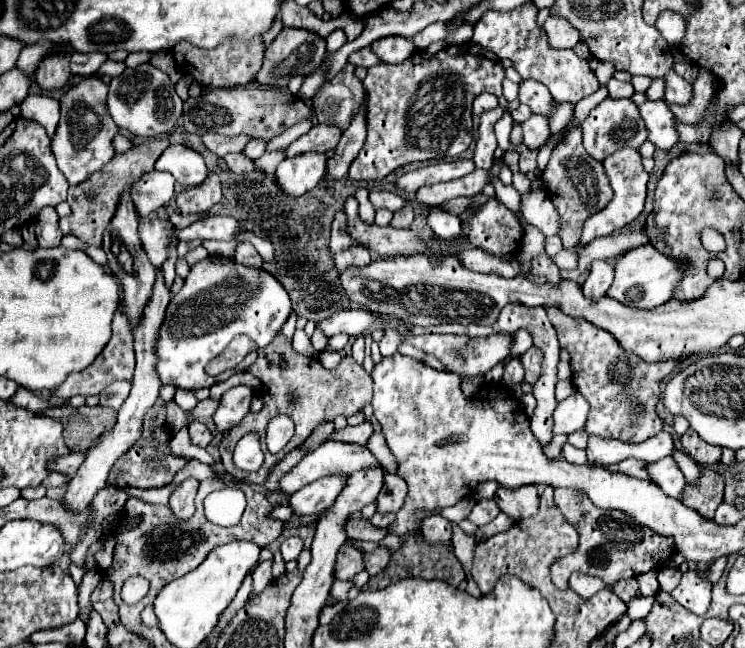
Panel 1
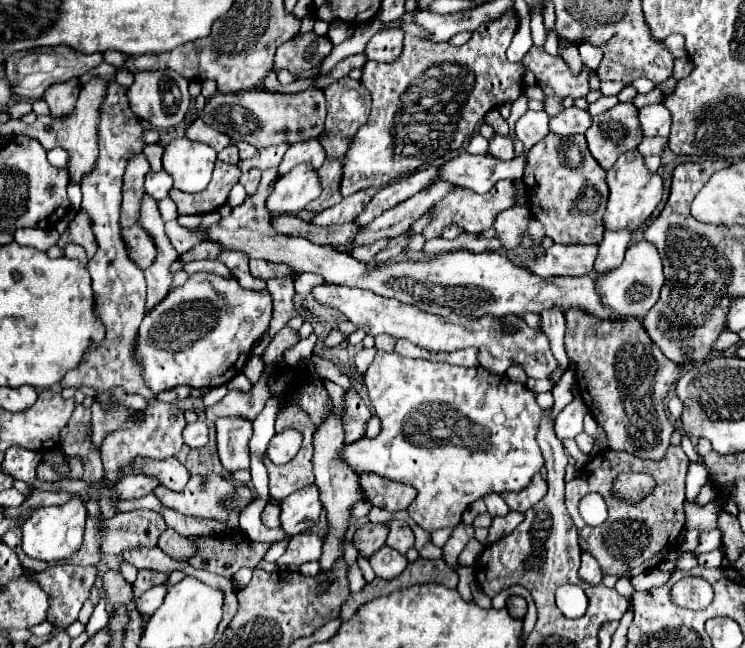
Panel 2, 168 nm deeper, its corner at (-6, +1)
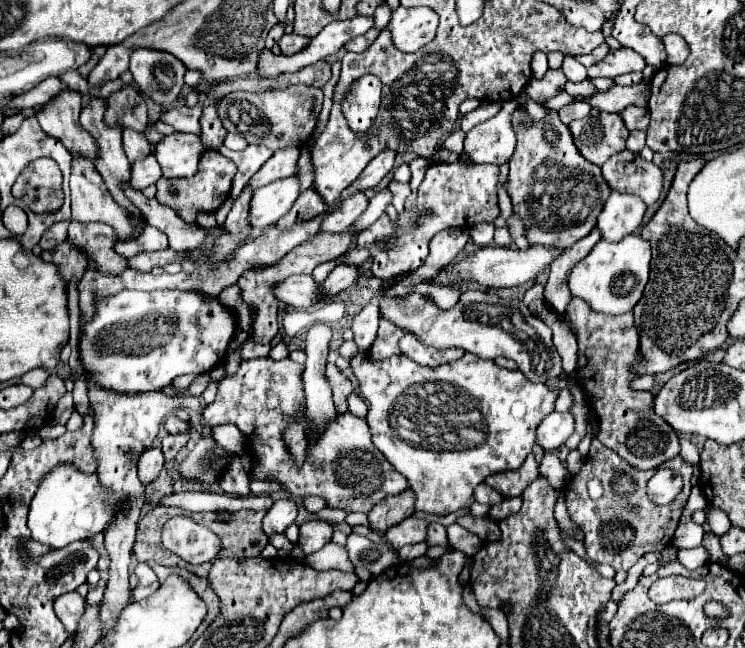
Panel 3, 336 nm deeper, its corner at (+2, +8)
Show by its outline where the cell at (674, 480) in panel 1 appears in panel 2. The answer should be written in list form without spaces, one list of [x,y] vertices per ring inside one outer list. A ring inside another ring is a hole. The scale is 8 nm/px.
[[[689,501],[685,503],[687,521],[685,521],[685,529],[681,535],[681,549],[683,551],[693,551],[697,547],[697,539],[699,539],[701,531],[709,531],[709,529],[717,527],[719,511],[723,511],[723,507],[717,505],[715,501],[707,503],[703,507],[697,503],[689,503]]]

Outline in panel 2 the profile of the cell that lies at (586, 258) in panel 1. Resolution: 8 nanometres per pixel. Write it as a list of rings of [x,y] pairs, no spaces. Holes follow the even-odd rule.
[[[551,245],[541,257],[521,263],[523,269],[539,277],[581,277],[593,273],[597,245]]]

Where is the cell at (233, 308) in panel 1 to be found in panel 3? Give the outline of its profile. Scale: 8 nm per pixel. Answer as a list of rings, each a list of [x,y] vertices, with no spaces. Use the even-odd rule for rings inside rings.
[[[123,290],[97,304],[97,314],[93,322],[83,326],[79,350],[83,368],[93,380],[97,380],[105,388],[131,394],[145,390],[161,390],[163,386],[171,384],[175,376],[181,374],[209,374],[209,370],[223,362],[235,332],[237,332],[237,312],[233,308],[223,306],[215,296],[205,296],[203,292],[195,290],[189,292]]]

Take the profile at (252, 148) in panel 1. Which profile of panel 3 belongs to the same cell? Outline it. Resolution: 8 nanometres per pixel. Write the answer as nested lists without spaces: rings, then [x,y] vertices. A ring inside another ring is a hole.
[[[227,134],[225,136],[225,146],[229,150],[245,150],[247,142],[245,142],[245,138],[241,138],[241,134]]]

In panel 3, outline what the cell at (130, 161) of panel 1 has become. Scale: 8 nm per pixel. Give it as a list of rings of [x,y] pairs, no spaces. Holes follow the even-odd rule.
[[[65,238],[61,242],[61,246],[53,248],[53,250],[43,250],[41,258],[45,262],[55,262],[61,268],[61,274],[65,280],[69,278],[81,278],[81,274],[85,272],[87,266],[87,254],[83,250],[77,250],[77,246],[73,246],[69,242],[69,238]]]

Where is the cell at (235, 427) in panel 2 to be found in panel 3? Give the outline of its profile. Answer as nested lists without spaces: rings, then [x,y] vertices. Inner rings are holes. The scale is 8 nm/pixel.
[[[233,458],[229,466],[225,466],[225,474],[221,474],[219,478],[219,486],[227,494],[239,494],[239,496],[249,494],[249,478],[241,462],[237,462],[237,458]]]

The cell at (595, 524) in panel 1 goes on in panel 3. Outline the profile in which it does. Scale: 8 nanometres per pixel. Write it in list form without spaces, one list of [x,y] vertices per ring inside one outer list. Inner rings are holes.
[[[595,438],[595,440],[591,442],[591,450],[589,450],[589,454],[587,454],[587,458],[585,458],[583,468],[581,468],[577,474],[573,474],[571,480],[567,482],[567,486],[563,488],[563,498],[565,498],[565,504],[567,504],[567,512],[569,512],[569,516],[581,526],[581,530],[585,532],[585,540],[583,540],[583,542],[585,542],[587,556],[593,558],[593,560],[599,562],[599,564],[609,564],[609,566],[613,566],[615,570],[629,570],[643,554],[647,554],[647,552],[659,552],[659,550],[663,550],[663,548],[667,548],[667,546],[671,544],[673,532],[677,530],[677,524],[679,524],[679,518],[681,518],[681,506],[683,506],[683,504],[687,502],[687,498],[689,498],[691,474],[693,474],[691,464],[685,462],[681,456],[677,456],[677,458],[669,460],[667,464],[663,464],[663,466],[667,466],[667,468],[673,468],[673,466],[675,466],[675,472],[679,472],[679,474],[683,476],[683,490],[679,492],[679,498],[673,500],[671,504],[657,506],[657,504],[653,504],[653,502],[647,498],[647,482],[649,482],[649,478],[657,472],[655,468],[653,468],[653,470],[639,470],[639,468],[635,468],[635,480],[637,480],[637,486],[639,486],[639,488],[637,488],[637,492],[635,492],[633,496],[617,498],[617,496],[611,492],[609,482],[611,482],[611,478],[613,478],[615,472],[619,472],[619,470],[623,472],[623,470],[625,470],[623,466],[627,466],[627,462],[625,462],[619,454],[615,454],[613,450],[605,448],[605,446]],[[591,478],[599,478],[599,480],[601,480],[601,486],[605,488],[605,490],[603,490],[603,496],[601,496],[599,500],[591,500],[589,494],[587,494],[587,482],[589,482]]]

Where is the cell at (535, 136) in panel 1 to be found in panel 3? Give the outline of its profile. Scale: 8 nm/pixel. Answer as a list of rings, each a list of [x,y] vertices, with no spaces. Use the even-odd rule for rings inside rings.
[[[573,102],[573,104],[563,106],[563,108],[559,110],[559,118],[561,118],[563,124],[569,124],[571,120],[589,116],[589,112],[591,112],[591,106],[589,106],[587,102]]]

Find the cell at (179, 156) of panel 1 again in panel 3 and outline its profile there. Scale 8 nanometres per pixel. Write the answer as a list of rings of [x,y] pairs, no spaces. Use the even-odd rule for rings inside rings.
[[[173,132],[155,144],[153,154],[161,164],[165,178],[191,178],[197,174],[205,146],[197,134]]]

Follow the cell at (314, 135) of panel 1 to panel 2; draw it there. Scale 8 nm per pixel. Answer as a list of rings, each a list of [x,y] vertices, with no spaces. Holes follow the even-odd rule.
[[[317,139],[301,141],[287,149],[283,161],[277,167],[277,173],[281,177],[299,163],[309,163],[309,165],[313,165],[313,169],[319,169],[323,165],[323,161],[325,161],[325,153],[321,153],[321,145],[317,145]]]

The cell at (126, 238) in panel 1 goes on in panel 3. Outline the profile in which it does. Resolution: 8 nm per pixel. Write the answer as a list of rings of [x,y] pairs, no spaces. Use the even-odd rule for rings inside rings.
[[[123,130],[123,148],[125,148],[125,154],[127,154],[129,162],[147,158],[149,152],[151,152],[151,146],[149,146],[147,138],[143,134],[135,132],[135,130]]]

